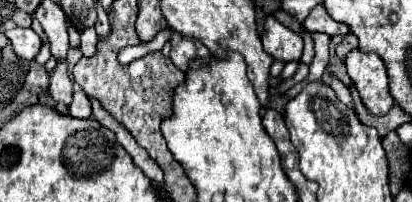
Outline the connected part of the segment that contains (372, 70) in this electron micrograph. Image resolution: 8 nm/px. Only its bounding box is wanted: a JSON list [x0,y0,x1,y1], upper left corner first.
[345,50,393,116]

